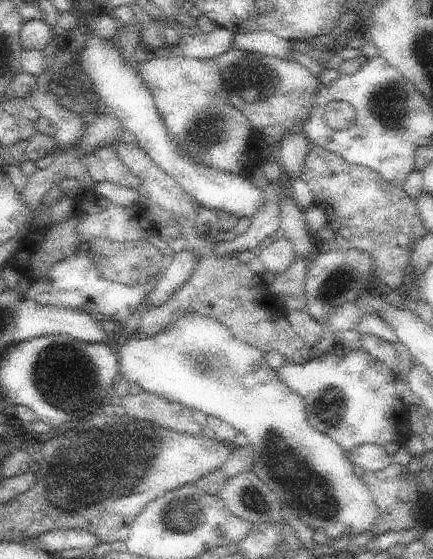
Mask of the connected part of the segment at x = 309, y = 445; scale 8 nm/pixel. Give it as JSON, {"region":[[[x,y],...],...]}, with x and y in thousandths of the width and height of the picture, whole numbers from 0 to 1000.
{"region":[[[432,558],[358,601],[323,608],[307,601],[282,603],[270,615],[270,631],[282,676],[298,687],[314,683],[335,699],[388,717],[499,744],[561,775],[591,812],[589,848],[619,866],[654,903],[677,909],[718,945],[746,945],[769,964],[811,964],[848,948],[864,948],[878,916],[836,853],[815,846],[818,830],[806,812],[762,780],[714,758],[700,710],[644,680],[640,664],[617,648],[614,631],[550,606],[508,572],[457,558]]]}

